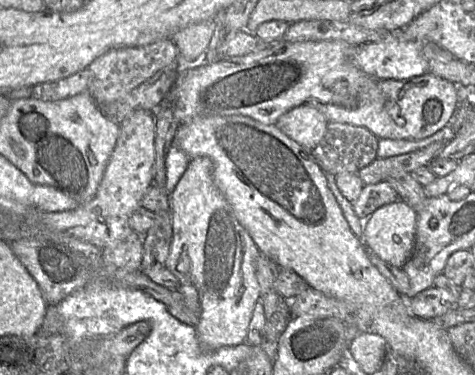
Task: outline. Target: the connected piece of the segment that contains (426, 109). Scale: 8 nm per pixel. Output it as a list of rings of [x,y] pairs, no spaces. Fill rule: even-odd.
[[[425,73],[407,80],[371,80],[361,92],[355,108],[323,104],[315,100],[307,103],[322,113],[329,123],[364,127],[377,138],[419,140],[449,124],[459,105],[459,88],[446,79]]]

